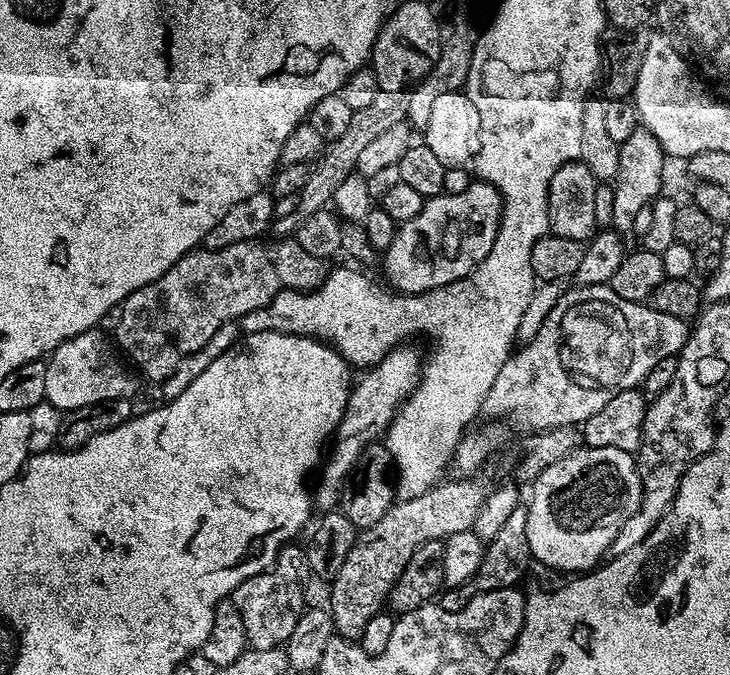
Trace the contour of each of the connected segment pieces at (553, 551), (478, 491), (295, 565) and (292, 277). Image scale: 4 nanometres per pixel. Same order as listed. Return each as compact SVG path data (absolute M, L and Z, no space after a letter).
M575 448L552 466L542 469L531 482L532 501L527 501L526 507L528 541L533 561L537 565L540 563L548 568L557 568L560 572L572 572L568 574L580 574L591 569L601 559L599 556L605 555L624 523L640 510L644 493L635 455L613 448Z
M474 478L460 479L464 480L441 481L418 498L393 503L374 526L363 529L357 535L354 546L329 585L328 609L337 635L349 642L361 639L366 624L381 611L383 600L385 603L418 546L428 540L445 539L455 533L469 531L475 525L486 499L486 488L472 480Z
M292 542L285 544L271 568L254 574L254 578L246 578L246 582L242 582L232 591L230 599L238 614L242 616L248 648L270 650L287 644L290 634L294 634L294 626L298 626L298 618L306 610L306 552L303 547L295 548L296 546Z
M272 238L269 244L260 243L264 242L255 239L234 242L234 246L221 248L197 247L178 258L178 262L174 262L166 274L134 290L134 294L125 298L121 304L122 322L114 331L114 340L119 351L129 361L132 359L136 363L137 370L148 379L145 381L162 382L170 378L178 362L182 362L186 354L194 354L194 350L206 346L218 326L239 321L241 316L264 308L280 292L310 292L324 281L330 271L325 261L314 258L314 254L306 254L295 238Z

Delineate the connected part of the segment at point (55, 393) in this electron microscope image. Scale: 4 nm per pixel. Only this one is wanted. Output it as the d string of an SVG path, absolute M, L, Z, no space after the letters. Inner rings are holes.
M100 330L83 332L62 342L47 357L46 363L45 401L61 408L61 413L64 414L98 402L131 398L138 390L138 384L128 380L124 373L125 361L121 353L114 347L113 341Z

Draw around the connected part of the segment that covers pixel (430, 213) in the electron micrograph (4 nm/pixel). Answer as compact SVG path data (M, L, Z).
M474 182L462 194L441 194L425 199L422 210L414 218L410 218L410 222L399 225L394 234L394 240L390 242L388 248L383 249L382 264L384 260L385 276L383 279L397 293L419 294L431 292L434 288L444 288L455 280L471 277L472 271L484 261L486 254L490 254L494 246L494 238L500 228L501 215L500 191L487 182Z

